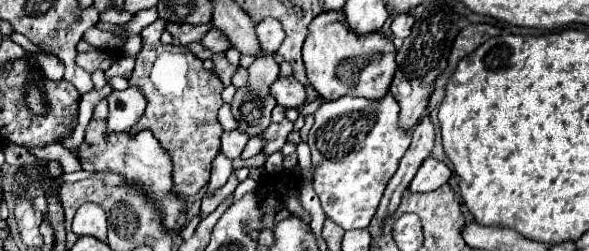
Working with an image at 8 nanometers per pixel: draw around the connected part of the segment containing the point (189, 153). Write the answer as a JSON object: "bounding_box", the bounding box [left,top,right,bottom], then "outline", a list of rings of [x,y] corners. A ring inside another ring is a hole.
{"bounding_box":[129,18,223,196],"outline":[[[158,18],[151,26],[147,26],[141,32],[143,48],[135,60],[135,68],[129,76],[129,86],[141,90],[147,96],[147,108],[141,116],[141,120],[129,130],[131,134],[137,134],[141,130],[151,130],[155,138],[161,142],[161,146],[171,154],[173,160],[173,192],[177,196],[195,196],[207,182],[211,172],[211,162],[219,152],[219,138],[223,134],[223,128],[217,120],[217,110],[221,108],[221,92],[223,84],[215,70],[205,70],[203,60],[197,60],[197,56],[187,56],[189,72],[185,86],[155,86],[151,80],[151,68],[161,52],[169,52],[169,46],[161,44],[161,34],[165,31],[166,22]]]}

